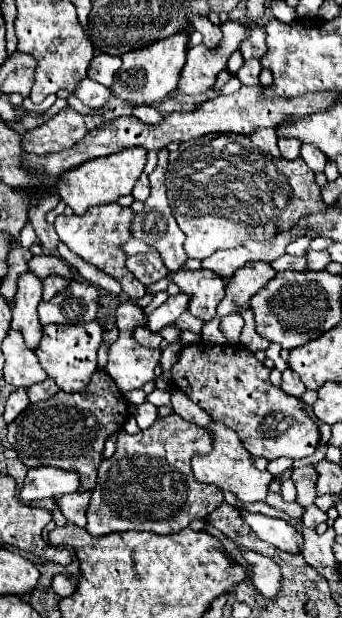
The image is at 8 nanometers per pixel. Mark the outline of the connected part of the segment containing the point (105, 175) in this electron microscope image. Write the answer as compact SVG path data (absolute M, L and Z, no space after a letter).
M127 148L123 152L117 152L113 156L103 156L95 158L89 162L83 162L75 170L67 170L61 174L55 182L57 194L61 200L73 208L75 214L85 214L91 206L101 206L101 204L111 204L117 202L121 196L131 194L135 182L139 180L143 168L147 162L147 150L143 148Z

